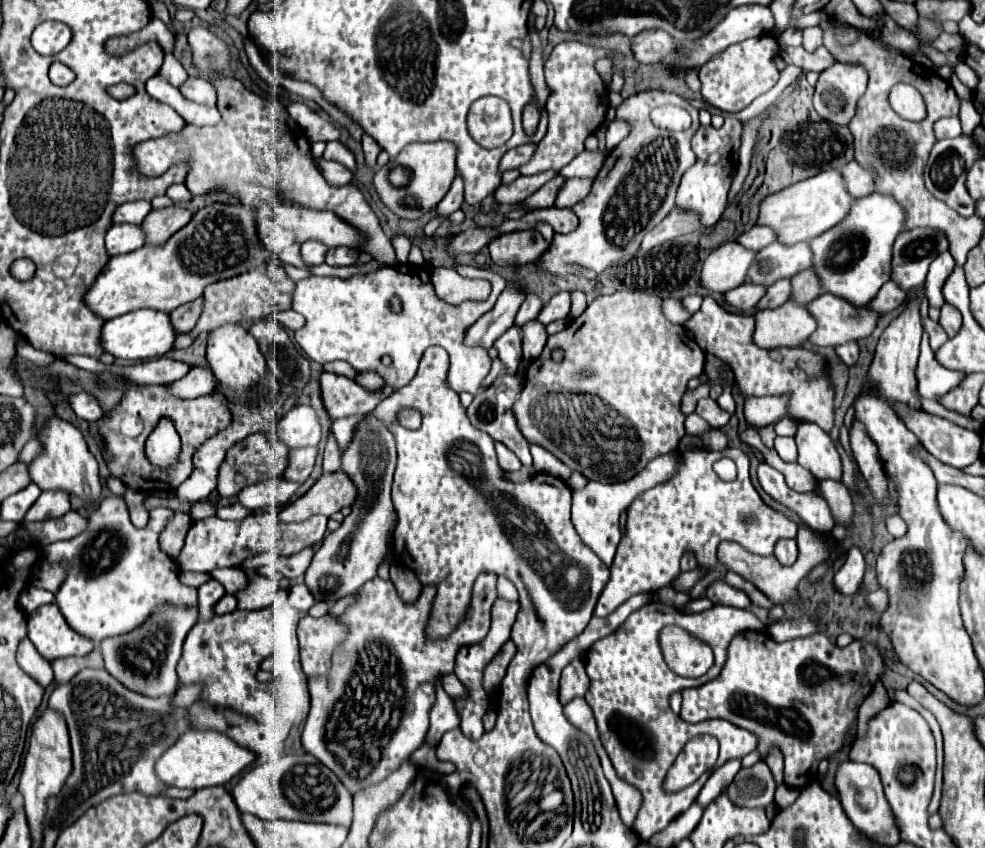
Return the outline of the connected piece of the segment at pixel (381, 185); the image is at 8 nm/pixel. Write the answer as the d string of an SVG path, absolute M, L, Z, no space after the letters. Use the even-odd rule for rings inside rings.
M435 141L435 143L411 143L407 145L397 157L393 157L389 161L389 167L381 167L375 177L373 177L373 187L379 195L379 199L383 201L383 205L387 209L391 209L397 217L401 219L419 219L423 217L425 213L433 211L439 201L445 197L445 193L449 191L455 175L457 175L457 165L455 165L455 153L457 149L449 143L449 141ZM393 167L405 167L411 171L411 177L409 177L409 185L405 187L393 187L387 179L389 171Z

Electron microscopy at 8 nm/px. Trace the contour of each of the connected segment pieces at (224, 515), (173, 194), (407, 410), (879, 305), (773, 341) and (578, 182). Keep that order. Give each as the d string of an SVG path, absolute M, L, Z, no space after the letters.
M233 503L233 505L227 505L227 507L219 507L215 515L219 515L221 519L243 519L249 513L251 513L249 509L243 509L239 503Z
M181 183L181 185L171 185L169 189L167 189L167 197L173 201L173 203L179 203L179 201L191 201L191 193L189 193L189 189Z
M403 407L399 413L397 413L397 423L407 427L407 429L419 429L421 425L421 413L415 411L413 407Z
M887 281L881 291L875 295L875 299L869 303L869 309L875 311L877 315L885 315L885 313L891 313L895 311L897 307L903 305L907 293L901 291L893 281Z
M791 299L777 309L755 311L753 317L753 343L757 343L757 347L761 349L797 347L799 343L807 341L807 337L817 329L817 323L809 315L807 307L801 307Z
M567 179L563 189L559 191L557 199L571 199L571 205L575 205L589 193L589 189L591 189L589 179Z

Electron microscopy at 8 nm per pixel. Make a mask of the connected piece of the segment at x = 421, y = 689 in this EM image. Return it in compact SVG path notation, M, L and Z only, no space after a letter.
M483 573L477 577L471 609L465 616L465 621L461 621L461 625L441 641L429 641L425 637L431 601L436 595L434 585L425 585L421 589L421 597L409 605L401 601L391 581L375 577L359 589L359 601L341 615L341 621L349 627L349 639L341 643L341 647L337 647L337 653L333 653L333 665L329 675L309 679L311 711L301 735L301 743L307 753L315 755L341 779L351 795L379 783L389 773L397 771L399 765L423 745L429 729L429 711L435 703L435 679L443 673L453 671L459 647L479 643L487 635L489 609L497 599L495 583L495 573Z

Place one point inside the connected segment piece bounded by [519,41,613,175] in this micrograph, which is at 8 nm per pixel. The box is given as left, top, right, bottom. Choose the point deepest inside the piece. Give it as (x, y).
(578, 102)

